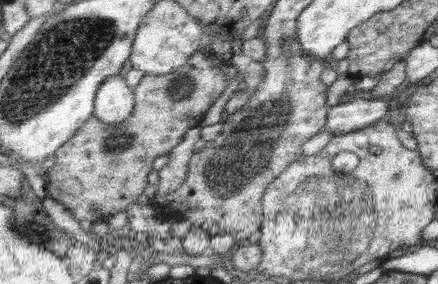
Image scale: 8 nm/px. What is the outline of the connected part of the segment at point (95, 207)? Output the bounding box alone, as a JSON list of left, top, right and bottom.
[45,41,229,222]

